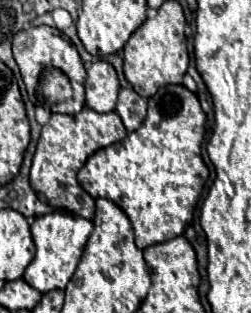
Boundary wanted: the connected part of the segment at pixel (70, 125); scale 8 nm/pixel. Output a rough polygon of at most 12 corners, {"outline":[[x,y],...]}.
{"outline":[[117,112],[51,114],[31,188],[55,210],[91,220],[79,186],[87,158],[127,136]]}

